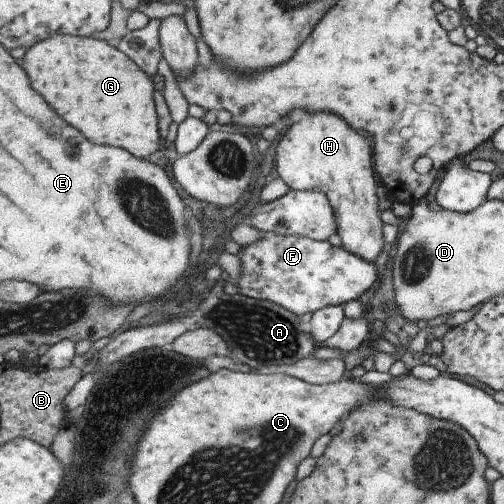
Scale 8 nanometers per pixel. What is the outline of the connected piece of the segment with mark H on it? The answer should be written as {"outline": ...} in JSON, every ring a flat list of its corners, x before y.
{"outline":[[303,112,292,117,293,124,275,148,273,175,282,178,290,190,323,192,333,210,335,234,339,236,342,248,375,264,377,254,389,246,381,234,369,142,349,128,343,118,331,112,313,112,313,116,311,112]]}

